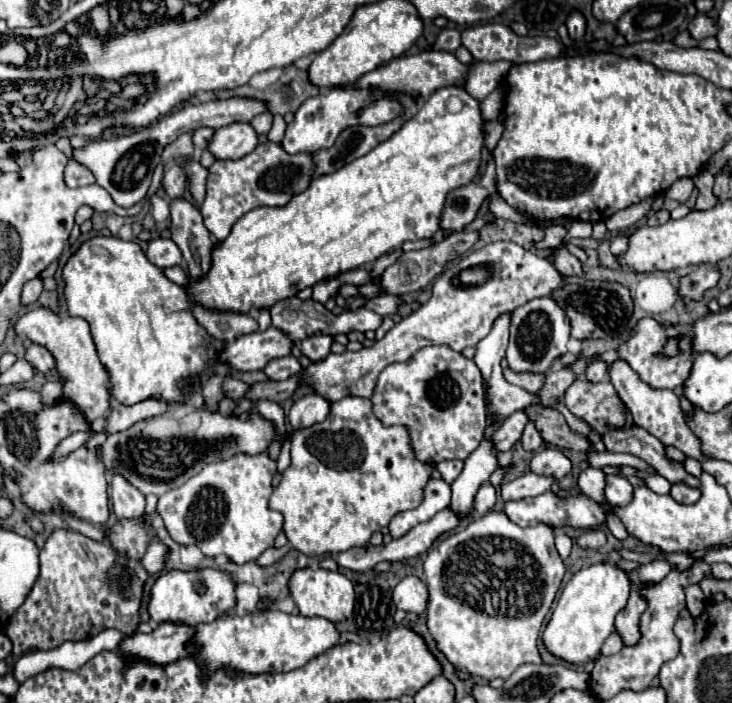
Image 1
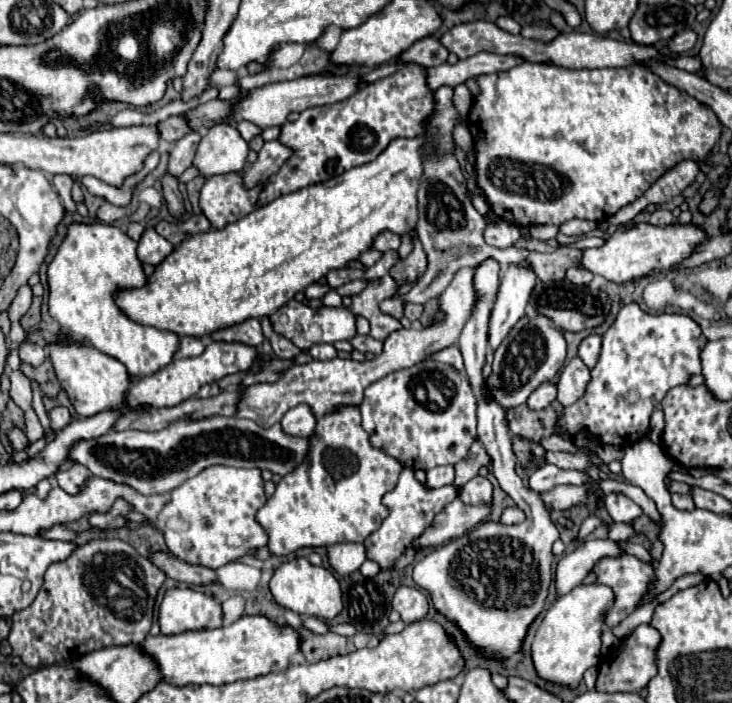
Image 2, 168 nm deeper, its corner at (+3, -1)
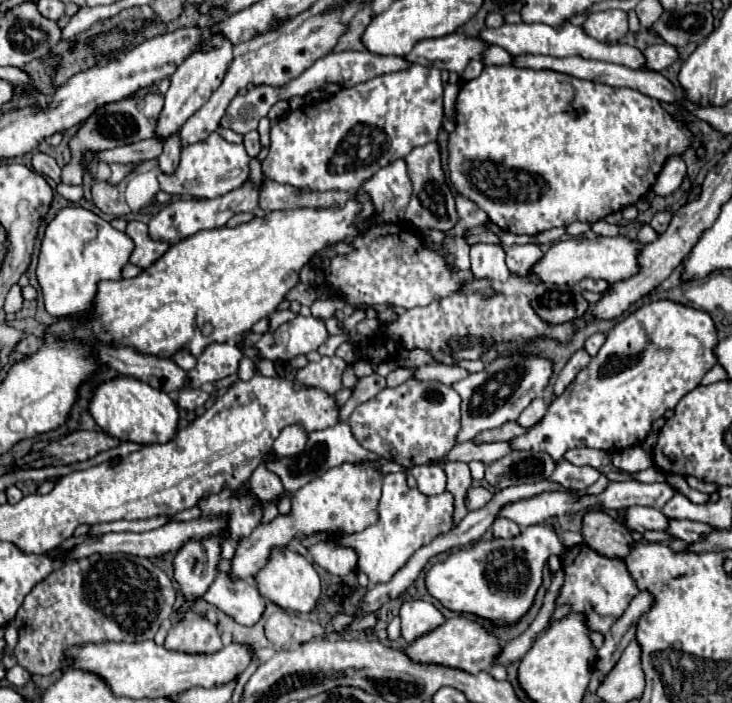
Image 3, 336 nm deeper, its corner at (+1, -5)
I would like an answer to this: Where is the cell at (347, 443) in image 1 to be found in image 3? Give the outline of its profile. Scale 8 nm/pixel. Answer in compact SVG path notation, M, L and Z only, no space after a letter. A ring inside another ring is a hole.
M345 463L337 469L329 469L321 477L309 481L305 487L301 487L291 497L293 511L291 515L279 515L267 525L257 525L253 533L237 543L235 555L231 559L229 577L231 579L249 579L259 569L265 567L265 561L269 559L269 553L277 545L287 545L293 537L311 535L311 533L333 533L343 529L345 533L361 531L373 521L377 521L377 501L381 497L381 481L383 475L375 469L379 463Z

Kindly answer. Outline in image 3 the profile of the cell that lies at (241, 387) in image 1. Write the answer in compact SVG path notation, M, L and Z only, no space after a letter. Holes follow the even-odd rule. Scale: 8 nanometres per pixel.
M187 387L179 393L179 409L187 409L187 411L193 411L197 407L203 407L205 401L209 399L209 393L205 393L203 389L195 389L195 387Z

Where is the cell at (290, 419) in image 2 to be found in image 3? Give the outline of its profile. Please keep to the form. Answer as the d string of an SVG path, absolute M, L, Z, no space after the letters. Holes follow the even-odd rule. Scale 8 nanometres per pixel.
M291 425L289 429L283 429L281 435L275 439L269 457L273 461L277 459L287 459L287 457L295 457L301 453L301 449L305 449L305 443L307 443L307 433L297 427L297 425Z

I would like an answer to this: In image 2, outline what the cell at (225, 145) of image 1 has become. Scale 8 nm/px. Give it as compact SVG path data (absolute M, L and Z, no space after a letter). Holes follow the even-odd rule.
M213 125L201 139L193 165L203 177L239 171L247 163L249 145L235 125Z

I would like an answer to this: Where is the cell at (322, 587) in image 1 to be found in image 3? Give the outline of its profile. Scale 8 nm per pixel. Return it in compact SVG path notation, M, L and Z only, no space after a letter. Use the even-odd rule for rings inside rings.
M273 547L267 565L255 575L255 581L263 599L297 613L309 613L317 605L317 597L321 593L321 581L309 557L303 557L289 547Z

